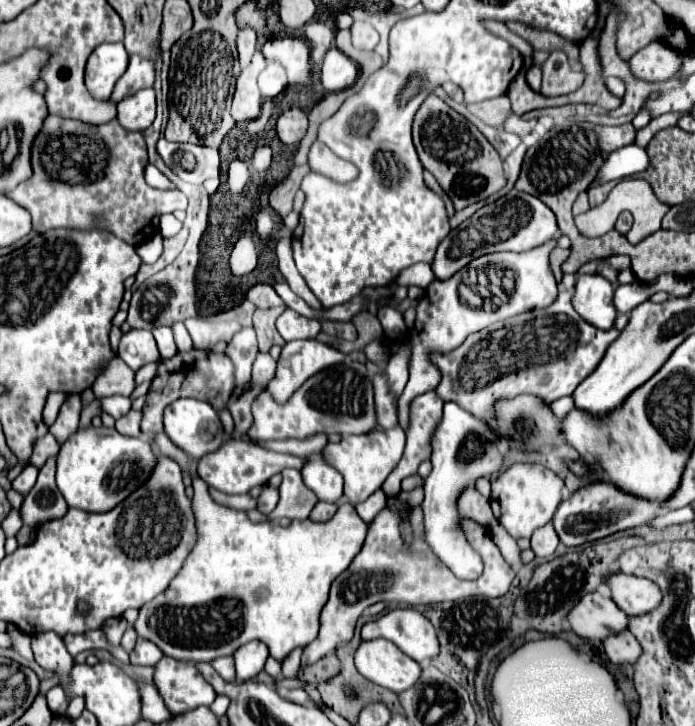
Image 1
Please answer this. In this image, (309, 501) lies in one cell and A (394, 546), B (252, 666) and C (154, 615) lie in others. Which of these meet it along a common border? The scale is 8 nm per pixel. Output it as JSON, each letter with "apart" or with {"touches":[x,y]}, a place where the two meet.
{"A":"apart","B":"apart","C":{"touches":[300,519]}}

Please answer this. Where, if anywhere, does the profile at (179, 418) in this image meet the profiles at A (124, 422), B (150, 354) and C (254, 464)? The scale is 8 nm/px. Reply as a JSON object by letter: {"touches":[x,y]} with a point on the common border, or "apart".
{"A":"apart","B":"apart","C":{"touches":[213,451]}}

